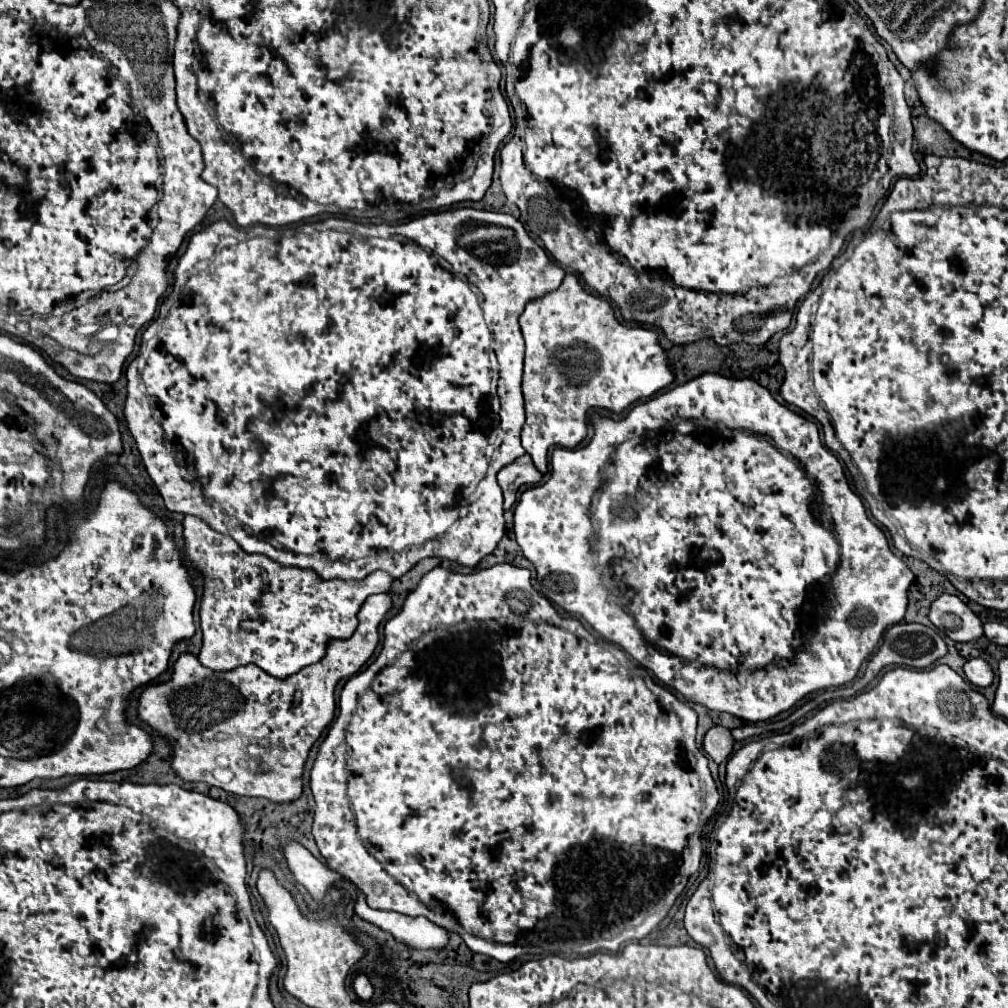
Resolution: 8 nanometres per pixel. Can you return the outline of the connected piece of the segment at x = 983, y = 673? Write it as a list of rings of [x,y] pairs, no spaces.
[[[971,658],[965,662],[963,668],[965,668],[965,676],[969,678],[969,682],[979,688],[985,688],[993,682],[993,670],[983,658]]]

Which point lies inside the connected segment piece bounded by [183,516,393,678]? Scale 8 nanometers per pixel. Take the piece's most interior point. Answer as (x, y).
(254, 611)

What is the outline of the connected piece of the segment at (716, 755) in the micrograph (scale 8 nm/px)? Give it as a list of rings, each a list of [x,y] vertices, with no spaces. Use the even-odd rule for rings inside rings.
[[[713,726],[705,738],[703,738],[703,748],[705,752],[717,762],[721,764],[723,760],[727,760],[733,752],[733,736],[731,736],[731,730],[725,728],[725,726]]]

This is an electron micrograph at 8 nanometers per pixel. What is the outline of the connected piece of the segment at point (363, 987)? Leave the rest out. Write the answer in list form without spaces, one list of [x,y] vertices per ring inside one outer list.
[[[361,972],[361,974],[357,974],[355,976],[355,980],[353,980],[353,990],[355,990],[355,994],[361,998],[361,1000],[369,1000],[371,996],[373,996],[373,982],[371,982],[371,978],[365,974],[365,972]]]

